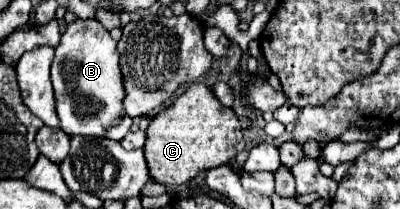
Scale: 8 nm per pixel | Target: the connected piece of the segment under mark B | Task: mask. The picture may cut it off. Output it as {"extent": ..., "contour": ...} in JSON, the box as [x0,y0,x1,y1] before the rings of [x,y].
{"extent":[52,19,132,141],"contour":[[[74,19],[66,25],[52,63],[52,85],[60,129],[68,135],[96,135],[120,141],[132,125],[122,109],[124,87],[116,41],[98,19]]]}

